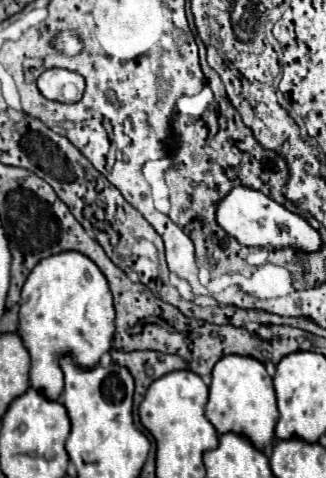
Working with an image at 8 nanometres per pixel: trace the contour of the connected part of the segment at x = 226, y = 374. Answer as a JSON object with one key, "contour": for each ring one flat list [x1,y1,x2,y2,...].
{"contour":[[238,354,222,356,212,370,206,418,214,424,218,434,224,432,244,434,246,438,252,438,252,444,256,448,264,450,264,446,274,438,274,426,278,418,272,378,268,376,264,364,250,356,238,356]]}

